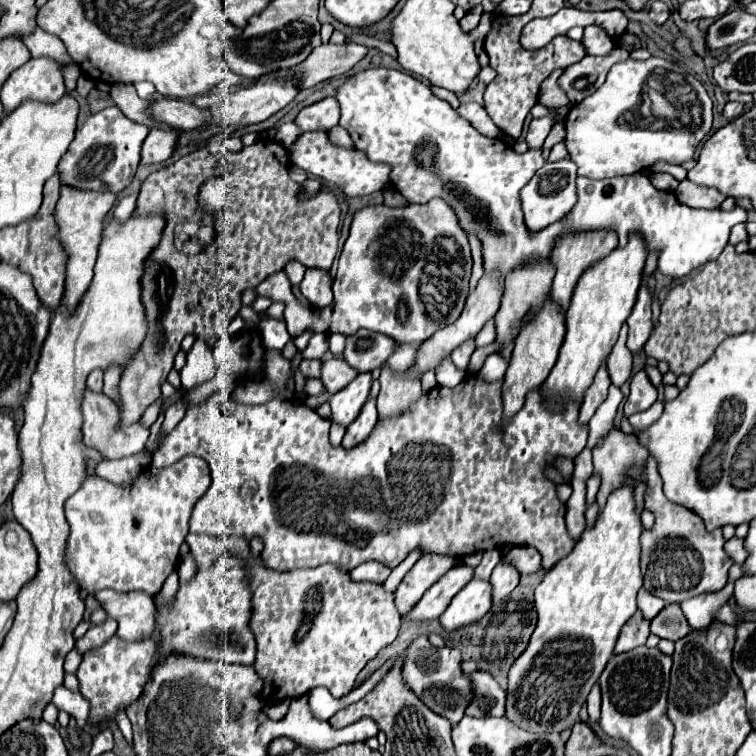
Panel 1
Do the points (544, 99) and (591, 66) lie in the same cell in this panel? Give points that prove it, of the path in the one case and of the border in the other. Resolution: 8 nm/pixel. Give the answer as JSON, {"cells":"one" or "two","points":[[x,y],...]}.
{"cells":"two","points":[[562,70],[562,75],[558,78],[558,86],[567,94],[570,104]]}

